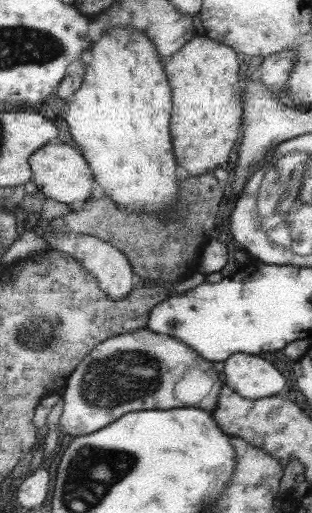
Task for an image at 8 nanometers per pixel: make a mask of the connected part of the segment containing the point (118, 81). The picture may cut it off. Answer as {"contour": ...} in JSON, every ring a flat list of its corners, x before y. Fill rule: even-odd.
{"contour":[[131,26,113,27,106,30,106,33,97,33,98,39,96,39,94,46,88,50,89,56,92,57,92,61,85,65,85,71,83,81,78,87,78,90,71,94,68,100,72,100,64,112,64,120,68,122,70,136,72,140,76,142,76,149,80,151,80,154,84,157,84,160,88,163,91,170,93,181,100,186,104,191,104,195,108,199,112,199,117,207,126,212,127,214,158,214,159,216,166,216,166,213,162,212,162,209,170,207,174,204,174,201,178,199,178,176,179,170,177,161,173,153,172,135,169,133,169,118,172,114,172,90,169,84,166,84,166,77,162,72,162,64,158,62,158,54,153,42,150,42,146,35,141,31,134,30]]}

